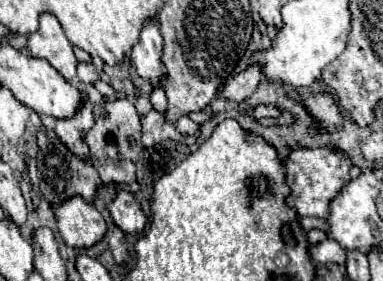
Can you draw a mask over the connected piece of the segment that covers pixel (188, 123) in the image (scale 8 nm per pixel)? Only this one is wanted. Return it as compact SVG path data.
M186 115L180 117L178 123L176 123L176 129L178 129L182 135L194 135L194 133L198 131L198 127L200 127L200 125L194 123L194 121L192 121L190 117L186 117Z

